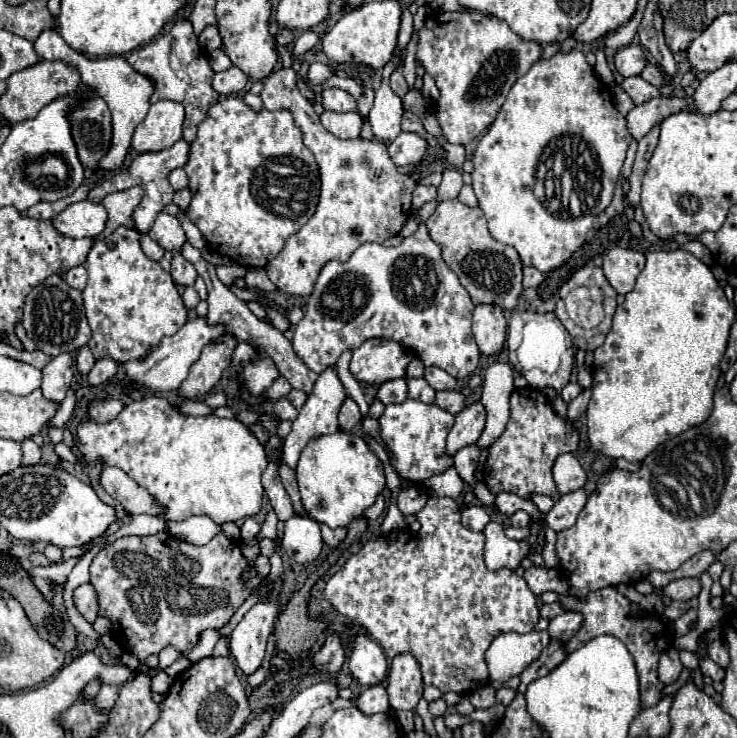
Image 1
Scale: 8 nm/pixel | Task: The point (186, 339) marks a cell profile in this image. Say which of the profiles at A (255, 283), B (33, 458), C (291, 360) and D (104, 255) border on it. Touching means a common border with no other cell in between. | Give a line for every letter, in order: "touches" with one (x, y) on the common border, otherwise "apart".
A: apart
B: apart
C: touches (216, 323)
D: touches (160, 342)

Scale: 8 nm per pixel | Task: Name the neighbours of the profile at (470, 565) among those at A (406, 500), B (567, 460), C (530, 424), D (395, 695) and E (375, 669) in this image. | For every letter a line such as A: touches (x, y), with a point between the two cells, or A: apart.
A: touches (423, 506)
B: apart
C: apart
D: touches (416, 660)
E: touches (380, 646)

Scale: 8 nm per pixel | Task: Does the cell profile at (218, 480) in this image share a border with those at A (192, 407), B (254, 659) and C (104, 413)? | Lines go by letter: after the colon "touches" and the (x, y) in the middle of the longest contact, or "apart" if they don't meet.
A: touches (193, 414)
B: apart
C: touches (106, 422)

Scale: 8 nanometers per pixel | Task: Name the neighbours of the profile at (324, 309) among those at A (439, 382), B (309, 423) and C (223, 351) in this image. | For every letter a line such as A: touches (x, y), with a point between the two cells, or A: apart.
A: touches (442, 370)
B: touches (326, 368)
C: apart

